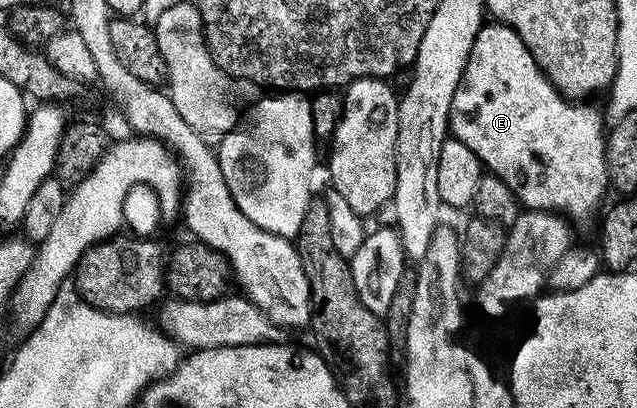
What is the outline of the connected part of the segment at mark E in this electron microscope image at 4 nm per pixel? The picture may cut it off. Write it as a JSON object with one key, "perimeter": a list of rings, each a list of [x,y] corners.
{"perimeter":[[[486,23],[483,24],[472,43],[470,58],[467,59],[466,66],[463,69],[461,85],[455,91],[455,97],[452,99],[448,129],[453,140],[464,143],[464,147],[471,149],[493,176],[498,177],[504,183],[508,183],[508,187],[516,195],[519,206],[525,207],[527,210],[540,209],[557,213],[571,222],[577,223],[577,221],[588,220],[597,211],[598,204],[602,201],[602,196],[605,195],[606,189],[608,190],[608,178],[606,175],[606,139],[608,133],[604,128],[603,110],[599,106],[597,109],[596,106],[590,104],[594,103],[583,103],[578,99],[563,97],[556,86],[542,74],[542,69],[532,59],[528,47],[524,47],[520,35],[516,35],[514,29],[509,29],[509,27],[501,23]]]}

